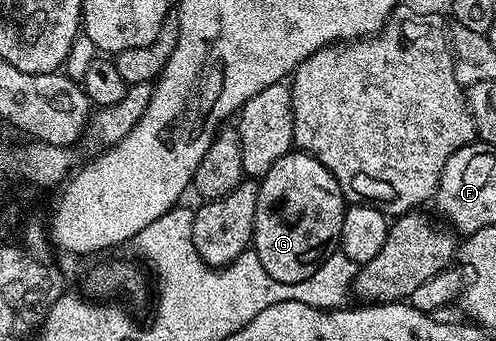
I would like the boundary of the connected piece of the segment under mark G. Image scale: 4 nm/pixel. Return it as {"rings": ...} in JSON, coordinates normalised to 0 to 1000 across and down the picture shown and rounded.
{"rings":[[[589,440],[573,452],[573,463],[556,463],[548,499],[524,519],[518,545],[508,736],[524,757],[524,780],[532,780],[556,827],[595,833],[613,827],[613,815],[629,815],[661,742],[685,718],[685,674],[694,663],[702,589],[690,572],[677,522],[669,522],[665,501],[637,463],[617,446]]]}

